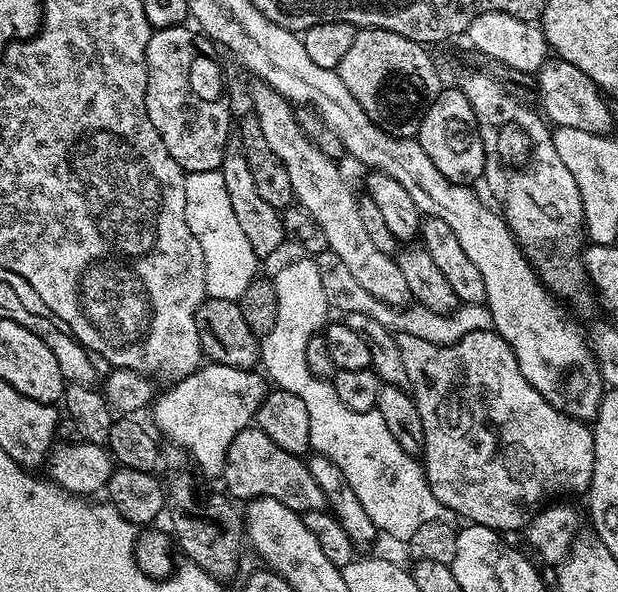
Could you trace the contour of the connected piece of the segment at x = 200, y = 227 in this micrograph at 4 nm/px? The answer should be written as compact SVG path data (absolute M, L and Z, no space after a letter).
M195 190L195 194L191 194L191 198L186 200L185 214L189 230L201 244L205 256L207 295L213 299L237 302L256 279L259 259L230 207L229 192L223 190L223 198L211 198L211 194L203 198L203 194L207 194L207 190Z

